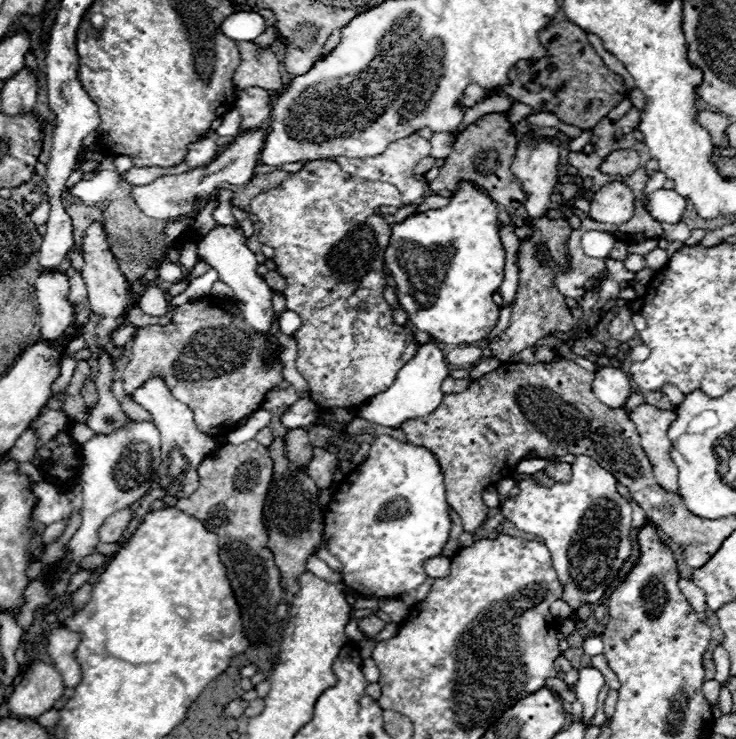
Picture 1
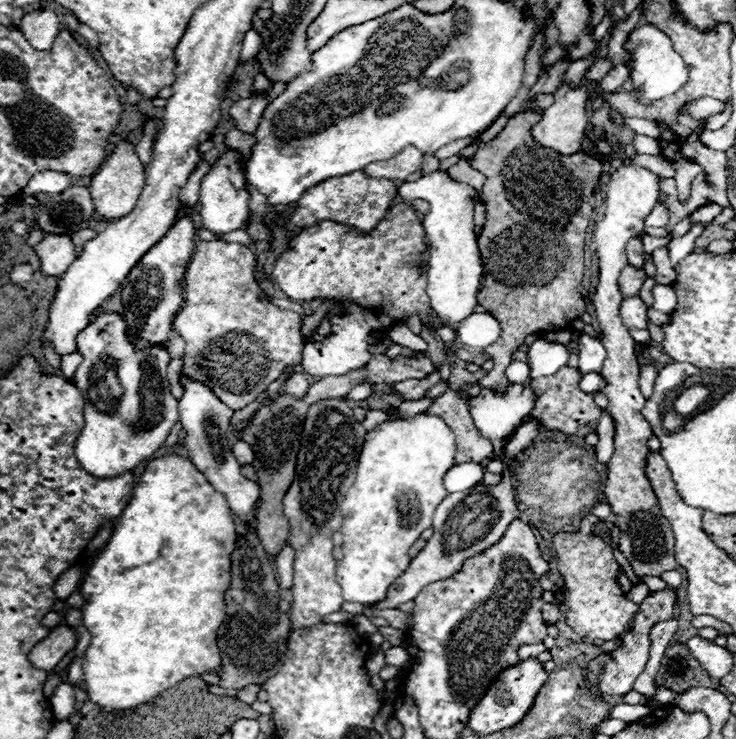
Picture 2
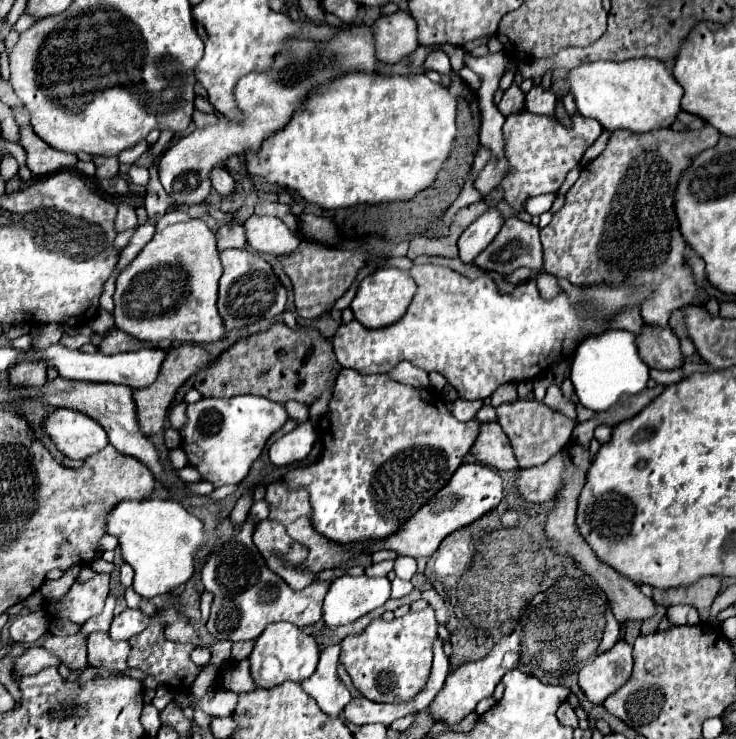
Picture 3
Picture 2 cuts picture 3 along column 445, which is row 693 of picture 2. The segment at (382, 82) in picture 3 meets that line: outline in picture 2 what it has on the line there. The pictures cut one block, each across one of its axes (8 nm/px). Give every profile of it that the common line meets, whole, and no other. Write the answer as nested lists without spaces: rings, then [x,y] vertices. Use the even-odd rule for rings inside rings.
[[[174,454],[174,456],[156,458],[146,466],[144,474],[140,476],[138,484],[134,486],[130,506],[124,508],[124,514],[114,522],[114,532],[112,532],[106,548],[98,554],[98,558],[94,560],[92,568],[88,570],[84,582],[80,586],[82,596],[86,600],[86,604],[82,606],[82,614],[84,614],[82,624],[92,634],[90,646],[86,648],[84,660],[82,660],[84,684],[86,684],[88,698],[100,706],[104,718],[112,718],[114,714],[118,714],[122,710],[140,708],[142,704],[152,704],[162,692],[180,684],[182,680],[186,680],[190,676],[198,676],[202,672],[210,672],[220,666],[220,648],[218,648],[216,632],[218,632],[220,622],[224,622],[224,614],[226,614],[224,592],[228,590],[228,582],[230,582],[230,564],[232,564],[230,554],[234,550],[234,542],[236,542],[236,524],[234,524],[232,510],[230,510],[226,498],[212,488],[212,484],[204,478],[202,472],[196,470],[196,466],[192,462]]]

